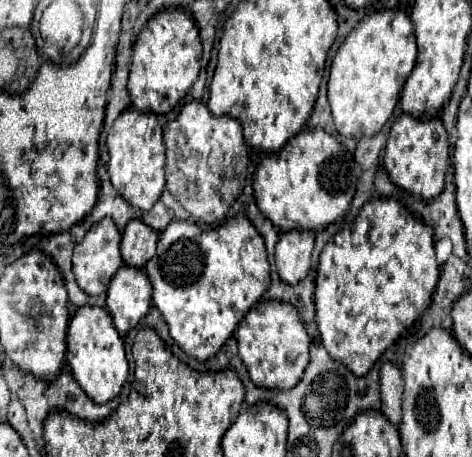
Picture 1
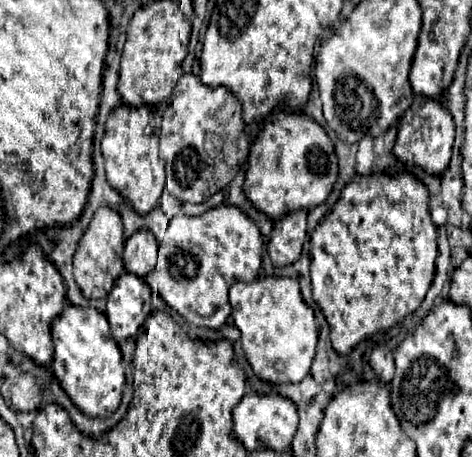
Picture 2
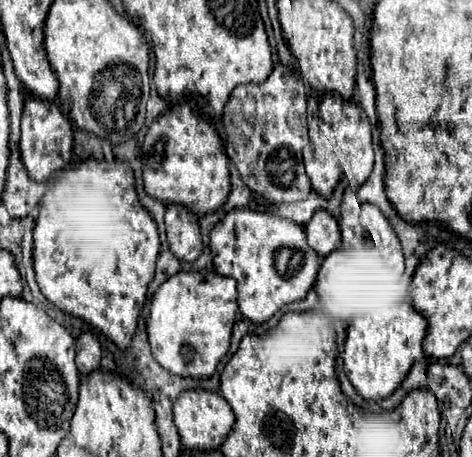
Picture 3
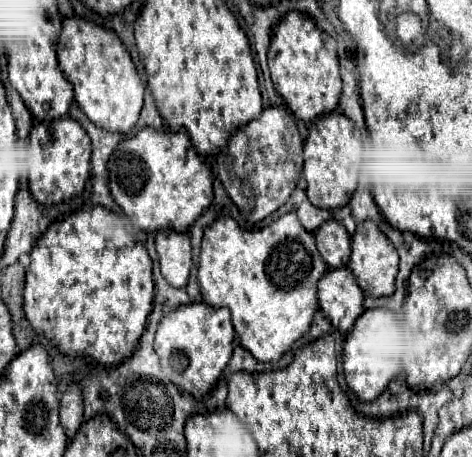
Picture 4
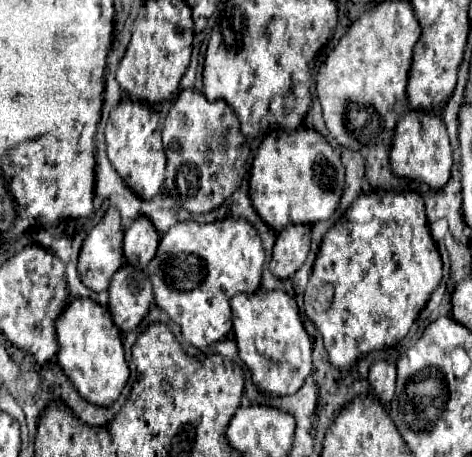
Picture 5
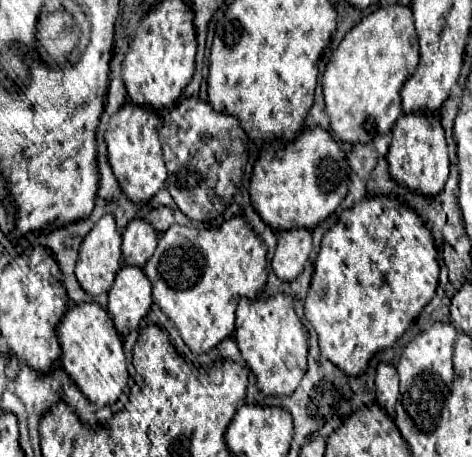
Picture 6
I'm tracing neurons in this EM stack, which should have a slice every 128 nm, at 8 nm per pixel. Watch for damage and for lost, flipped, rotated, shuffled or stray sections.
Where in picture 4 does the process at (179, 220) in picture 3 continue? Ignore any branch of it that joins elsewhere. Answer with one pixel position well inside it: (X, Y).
(173, 250)

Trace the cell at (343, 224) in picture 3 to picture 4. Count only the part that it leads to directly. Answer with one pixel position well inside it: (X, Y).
(374, 261)

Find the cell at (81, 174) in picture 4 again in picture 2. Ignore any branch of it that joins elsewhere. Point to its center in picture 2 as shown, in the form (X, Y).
(425, 139)

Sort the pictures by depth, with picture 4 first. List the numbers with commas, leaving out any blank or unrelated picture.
4, 1, 6, 5, 2, 3

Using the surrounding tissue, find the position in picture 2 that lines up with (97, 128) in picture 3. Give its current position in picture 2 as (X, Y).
(372, 129)

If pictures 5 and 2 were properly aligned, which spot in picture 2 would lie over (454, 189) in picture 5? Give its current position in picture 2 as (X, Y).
(455, 179)

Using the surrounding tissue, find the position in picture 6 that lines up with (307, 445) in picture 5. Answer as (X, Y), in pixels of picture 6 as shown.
(307, 445)

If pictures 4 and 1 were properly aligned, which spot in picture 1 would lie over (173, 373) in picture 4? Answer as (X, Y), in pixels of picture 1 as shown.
(298, 373)

